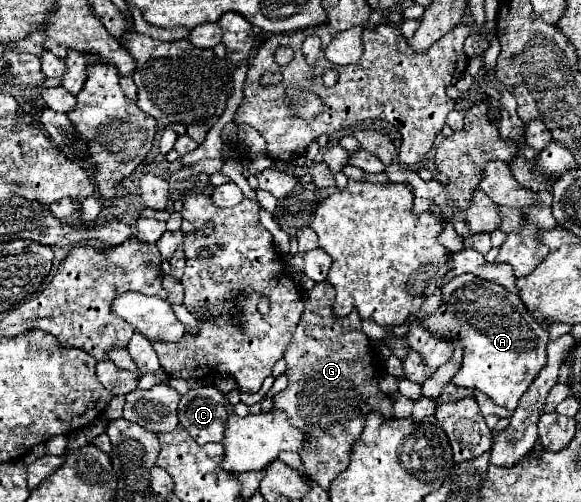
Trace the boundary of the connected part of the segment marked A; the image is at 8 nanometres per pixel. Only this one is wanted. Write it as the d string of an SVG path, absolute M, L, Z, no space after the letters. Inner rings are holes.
M461 274L461 276L451 278L451 282L443 286L441 308L429 318L425 318L423 324L437 336L449 336L455 342L465 344L463 366L455 374L453 384L485 392L497 406L503 406L507 410L517 408L519 398L527 392L531 382L537 378L541 368L547 364L549 332L541 324L535 324L535 320L531 320L531 314L527 312L527 308L523 308L523 302L519 300L517 294L489 280L481 280L473 274Z

